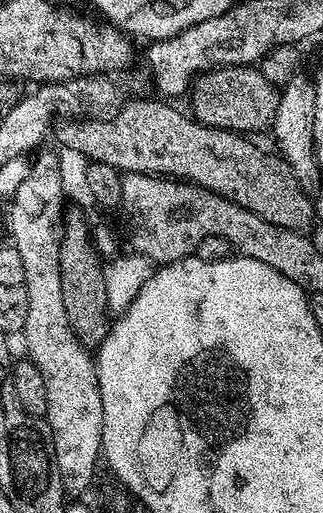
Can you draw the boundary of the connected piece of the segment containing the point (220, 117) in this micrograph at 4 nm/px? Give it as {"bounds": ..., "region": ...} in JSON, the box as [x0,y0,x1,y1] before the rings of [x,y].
{"bounds":[190,67,280,133],"region":[[[215,67],[193,81],[193,90],[190,96],[190,104],[194,107],[192,116],[199,124],[227,130],[245,130],[247,133],[257,128],[269,129],[273,125],[280,92],[257,67]]]}

